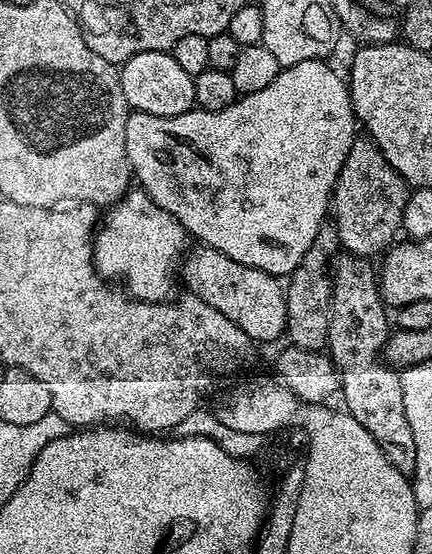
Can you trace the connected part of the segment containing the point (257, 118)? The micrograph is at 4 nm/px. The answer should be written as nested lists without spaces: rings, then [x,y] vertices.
[[[325,60],[305,61],[283,68],[282,72],[276,75],[276,79],[272,79],[272,83],[264,87],[264,91],[239,96],[234,104],[224,107],[224,111],[204,111],[195,107],[186,112],[184,119],[131,112],[128,123],[124,127],[124,147],[128,151],[133,180],[159,207],[168,211],[168,215],[176,218],[193,240],[194,237],[198,240],[195,242],[201,243],[205,248],[215,249],[228,255],[228,259],[236,259],[236,263],[256,267],[279,279],[285,278],[294,272],[300,259],[304,259],[308,247],[312,247],[312,239],[316,239],[316,231],[320,231],[322,222],[327,220],[328,210],[332,205],[334,186],[338,184],[338,176],[344,167],[344,159],[348,159],[348,151],[354,146],[356,140],[354,105],[350,102],[347,82],[343,74],[341,77],[332,66],[326,64],[330,63]]]

